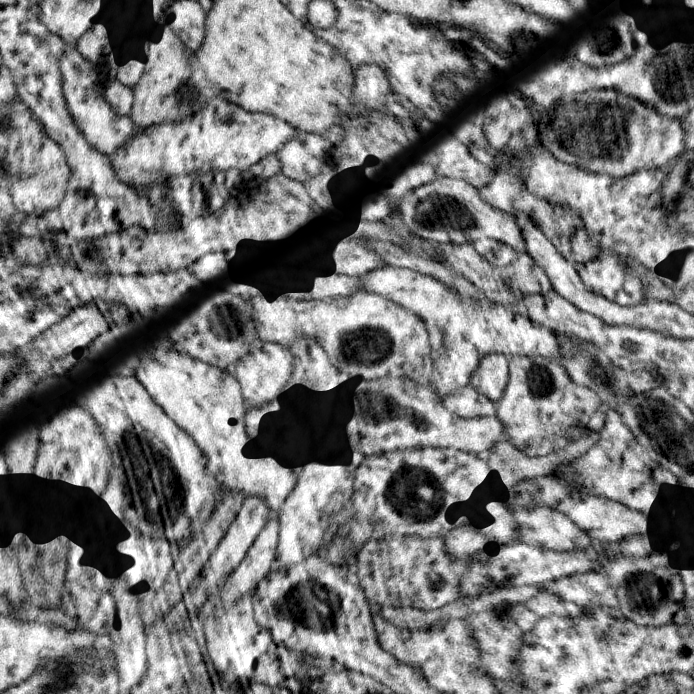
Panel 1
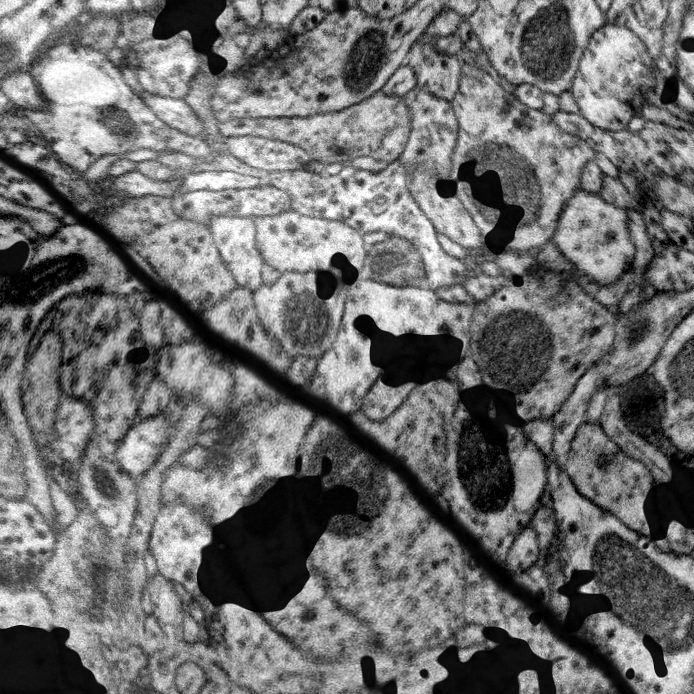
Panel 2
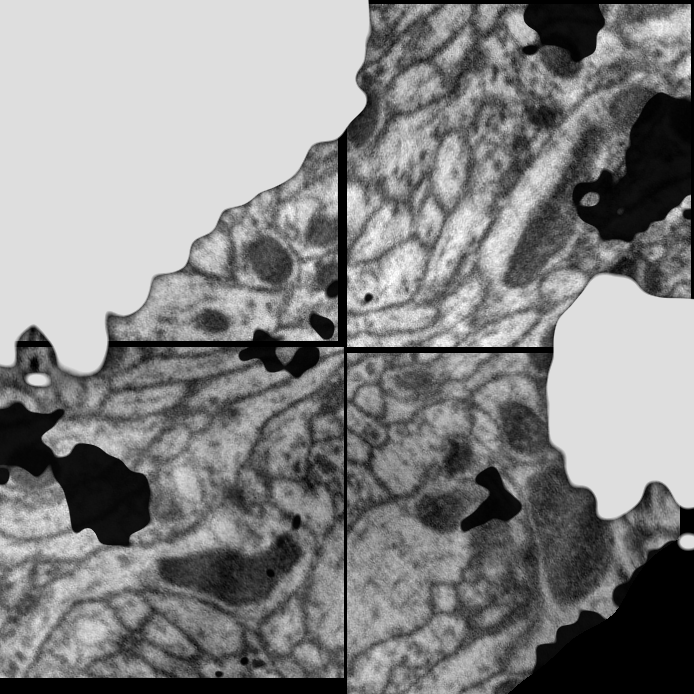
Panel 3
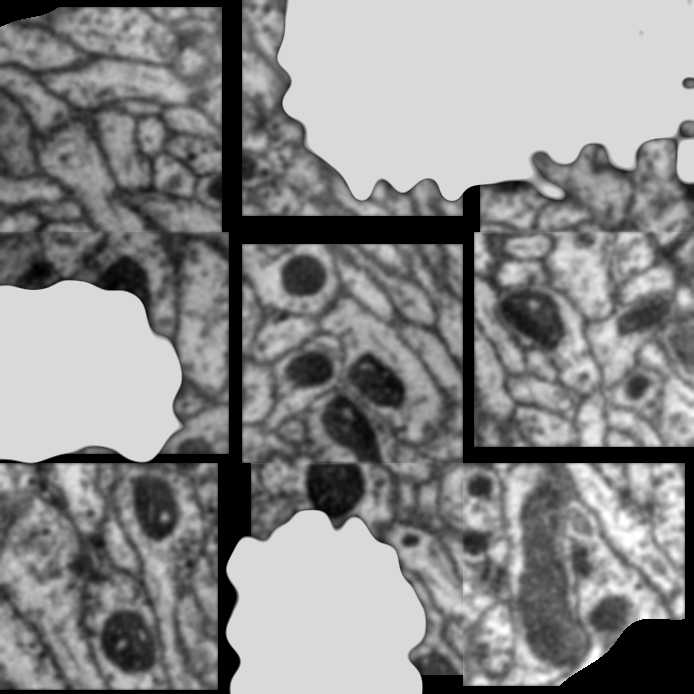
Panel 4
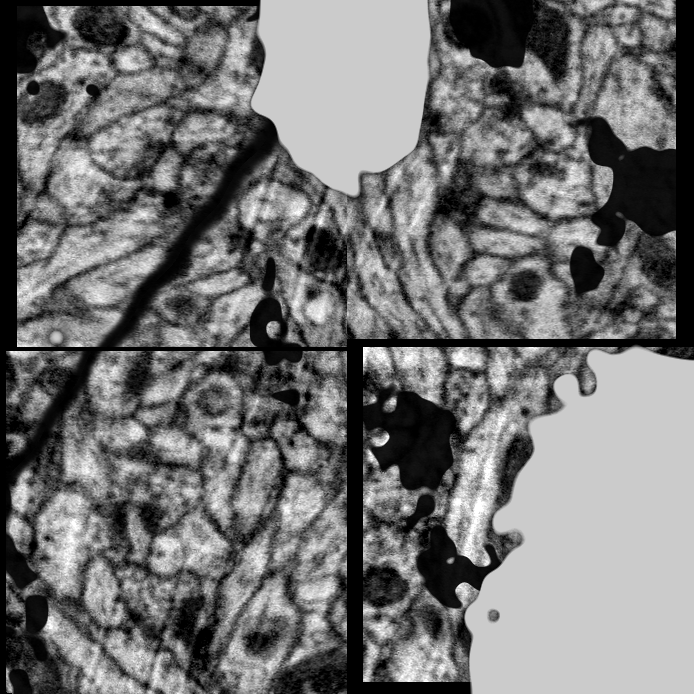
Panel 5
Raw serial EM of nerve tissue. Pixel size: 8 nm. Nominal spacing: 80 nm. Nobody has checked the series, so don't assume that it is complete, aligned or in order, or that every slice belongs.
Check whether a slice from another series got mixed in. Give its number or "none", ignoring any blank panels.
2

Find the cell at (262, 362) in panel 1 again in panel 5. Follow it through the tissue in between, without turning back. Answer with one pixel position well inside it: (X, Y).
(270, 207)

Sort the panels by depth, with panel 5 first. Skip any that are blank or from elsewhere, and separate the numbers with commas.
5, 3, 4, 1

